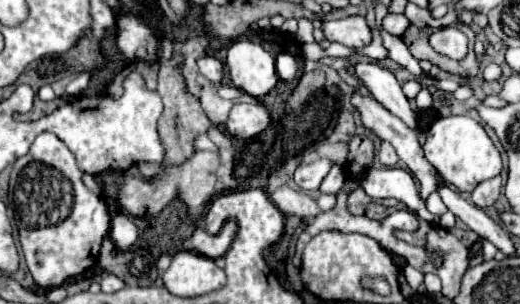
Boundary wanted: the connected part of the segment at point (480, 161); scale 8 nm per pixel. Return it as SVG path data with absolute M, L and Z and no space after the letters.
M467 115L441 117L433 123L423 145L427 161L439 171L439 175L459 191L471 193L481 181L487 181L501 173L501 153L485 133L483 125Z

